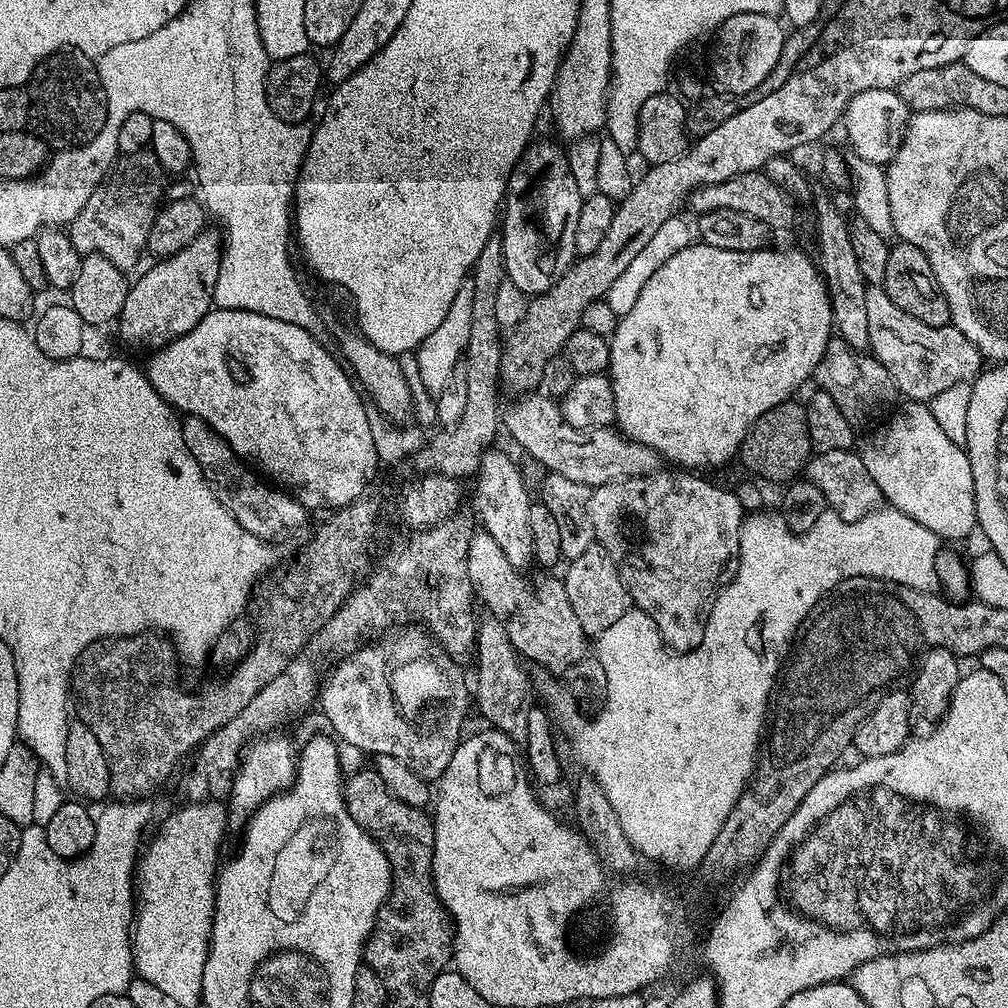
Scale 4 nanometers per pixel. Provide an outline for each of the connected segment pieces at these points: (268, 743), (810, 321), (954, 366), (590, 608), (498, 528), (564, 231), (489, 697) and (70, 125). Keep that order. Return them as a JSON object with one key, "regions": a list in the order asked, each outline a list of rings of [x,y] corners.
{"regions":[[[[265,734],[249,743],[243,753],[239,767],[231,777],[232,789],[226,797],[228,809],[228,832],[243,833],[248,827],[248,819],[255,814],[261,806],[296,781],[296,765],[298,763],[297,749],[292,749],[292,744],[280,734]]],[[[693,242],[686,250],[678,250],[674,258],[669,258],[659,270],[642,286],[630,314],[619,317],[616,329],[610,338],[610,362],[607,377],[612,381],[614,406],[616,407],[615,427],[630,440],[642,442],[658,450],[658,454],[672,466],[684,470],[704,470],[700,468],[720,468],[723,464],[735,461],[740,454],[740,443],[747,432],[768,408],[778,406],[781,400],[791,400],[804,383],[813,379],[816,367],[824,353],[824,347],[834,336],[832,323],[832,303],[828,297],[828,285],[820,274],[817,261],[796,248],[772,248],[765,246],[758,250],[739,252],[722,250],[703,242]]],[[[869,286],[866,290],[866,315],[870,342],[868,348],[894,378],[897,393],[908,400],[931,402],[942,390],[976,379],[981,371],[982,357],[974,342],[953,328],[951,323],[939,328],[918,322],[906,310],[894,306],[883,287]]],[[[593,542],[586,554],[578,554],[567,565],[568,573],[562,576],[566,598],[570,598],[570,606],[574,606],[574,614],[578,622],[582,622],[582,630],[590,638],[599,638],[603,632],[610,630],[622,614],[630,611],[628,591],[620,577],[614,558],[600,544]]],[[[496,446],[489,447],[480,460],[480,470],[474,476],[476,482],[476,508],[480,511],[480,520],[483,531],[490,534],[492,538],[502,547],[502,552],[509,558],[515,568],[523,569],[526,564],[532,564],[532,539],[530,538],[530,506],[533,501],[528,497],[528,488],[524,485],[524,476],[520,468],[504,452],[499,452]]],[[[537,139],[529,143],[527,150],[520,156],[508,179],[508,191],[502,204],[502,237],[504,244],[504,266],[507,279],[518,286],[525,296],[541,296],[550,290],[562,274],[577,259],[574,246],[574,233],[578,226],[578,210],[582,210],[584,197],[580,195],[570,174],[570,162],[563,147],[551,144],[548,140]]],[[[491,614],[485,617],[485,620],[483,617],[479,621],[476,629],[474,704],[480,707],[481,714],[492,723],[489,725],[495,731],[506,734],[520,746],[526,738],[526,718],[530,718],[530,710],[534,706],[534,680],[532,684],[527,670],[520,665],[522,657],[510,642],[502,621]]],[[[61,50],[47,56],[46,59],[40,61],[40,65],[32,71],[32,78],[26,85],[26,91],[28,94],[28,105],[30,106],[30,114],[28,115],[28,126],[27,131],[31,132],[33,136],[38,137],[39,140],[44,141],[48,145],[49,149],[52,150],[71,150],[73,148],[80,148],[83,144],[88,144],[96,135],[104,129],[104,123],[108,117],[108,103],[104,97],[104,87],[100,81],[100,70],[97,61],[91,56],[82,54],[75,50]]]]}

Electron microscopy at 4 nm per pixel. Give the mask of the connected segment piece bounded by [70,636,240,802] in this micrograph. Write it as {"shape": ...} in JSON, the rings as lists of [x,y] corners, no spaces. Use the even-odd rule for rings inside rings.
{"shape":[[[136,636],[136,640],[104,640],[104,644],[88,648],[88,652],[84,652],[84,660],[80,660],[80,672],[71,676],[70,688],[74,693],[75,715],[76,712],[80,715],[77,716],[79,723],[94,730],[94,738],[98,738],[98,746],[102,746],[108,759],[110,793],[124,802],[144,798],[147,792],[154,791],[191,748],[197,749],[214,730],[240,713],[239,703],[227,704],[224,700],[200,696],[199,691],[184,692],[176,688],[172,648],[168,648],[164,640],[156,640],[156,636]]]}

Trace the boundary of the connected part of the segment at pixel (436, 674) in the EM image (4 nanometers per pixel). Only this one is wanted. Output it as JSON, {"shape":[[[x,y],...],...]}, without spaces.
{"shape":[[[397,626],[385,632],[383,636],[365,644],[354,654],[345,656],[327,673],[326,679],[320,684],[318,708],[324,711],[329,726],[333,728],[331,731],[341,741],[344,739],[350,747],[361,748],[364,752],[372,752],[373,757],[390,754],[390,758],[398,758],[400,761],[406,762],[406,766],[410,766],[410,770],[414,770],[423,780],[436,782],[443,776],[446,766],[450,766],[450,758],[454,758],[454,750],[460,745],[462,733],[465,731],[465,729],[463,730],[464,715],[468,712],[468,704],[470,708],[470,684],[469,681],[468,684],[464,681],[464,672],[465,669],[456,664],[454,658],[450,658],[450,654],[446,654],[444,647],[432,637],[432,633],[427,628],[423,626]]]}

